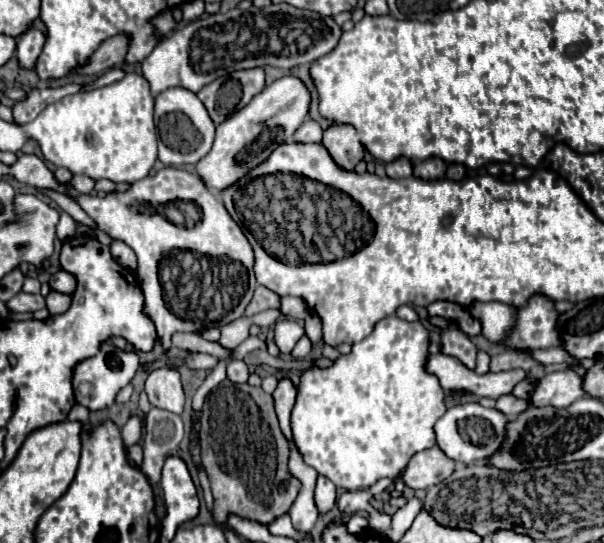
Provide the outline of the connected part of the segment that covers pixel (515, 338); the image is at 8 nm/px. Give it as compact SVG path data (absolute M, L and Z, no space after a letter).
M532 296L530 304L518 310L516 326L506 346L516 351L558 346L560 342L556 336L556 318L558 312L550 300L544 296Z

